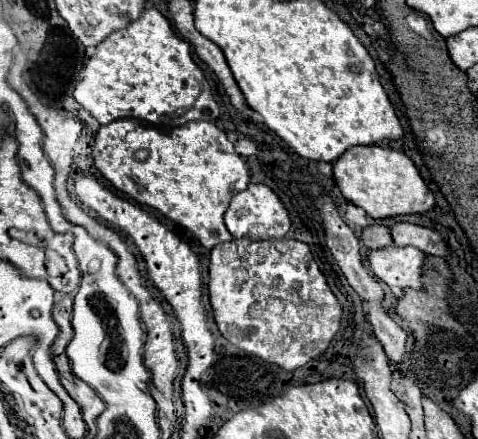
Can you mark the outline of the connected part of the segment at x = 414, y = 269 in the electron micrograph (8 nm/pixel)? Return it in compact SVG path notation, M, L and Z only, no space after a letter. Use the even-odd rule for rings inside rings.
M390 246L378 252L368 252L368 262L376 278L394 290L424 286L422 266L426 262L426 254L418 248Z

